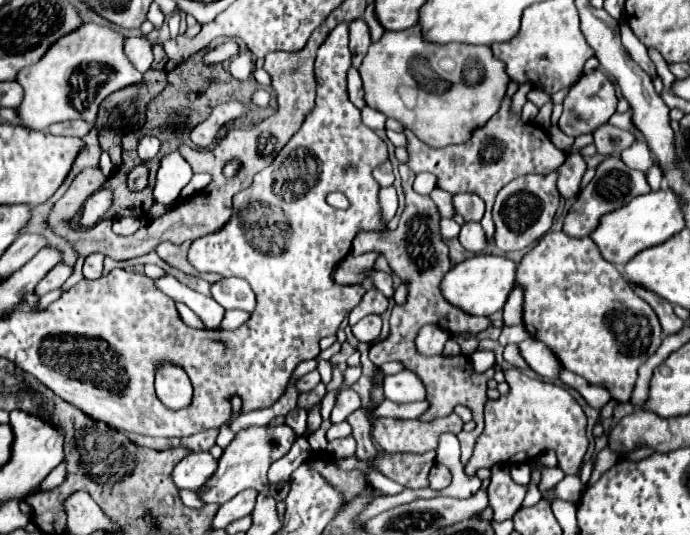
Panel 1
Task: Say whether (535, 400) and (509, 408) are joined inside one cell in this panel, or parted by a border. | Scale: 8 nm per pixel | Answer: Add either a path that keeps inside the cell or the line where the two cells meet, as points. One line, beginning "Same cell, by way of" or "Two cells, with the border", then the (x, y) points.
Same cell, by way of (526, 394)

